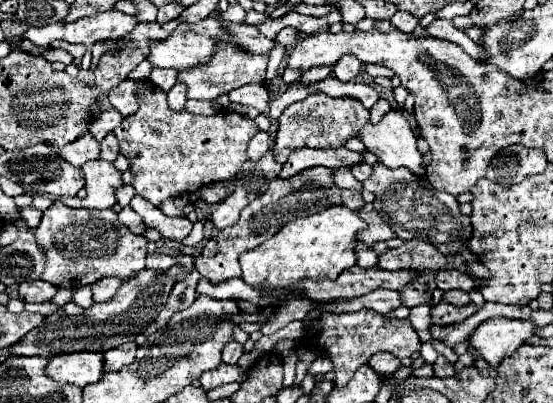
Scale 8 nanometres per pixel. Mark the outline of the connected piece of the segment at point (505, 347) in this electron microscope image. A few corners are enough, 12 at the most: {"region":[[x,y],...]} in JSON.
{"region":[[490,318],[468,342],[492,368],[510,356],[536,326]]}

